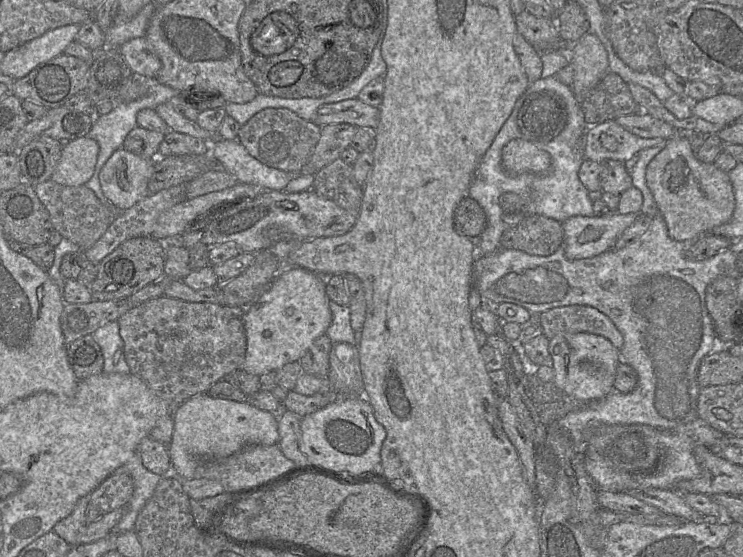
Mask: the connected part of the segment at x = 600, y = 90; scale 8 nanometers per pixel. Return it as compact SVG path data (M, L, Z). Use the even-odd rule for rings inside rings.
M610 71L586 93L578 105L587 126L641 111L632 97L628 83Z

